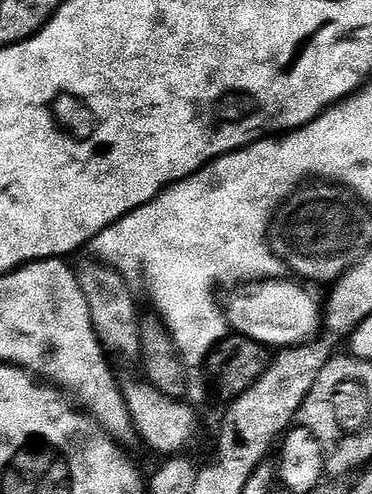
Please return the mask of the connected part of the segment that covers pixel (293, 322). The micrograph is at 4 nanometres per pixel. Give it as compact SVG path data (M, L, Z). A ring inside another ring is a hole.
M271 279L257 283L247 283L235 288L234 293L224 301L226 324L239 337L247 337L256 343L265 345L274 351L281 351L296 345L305 345L317 338L320 333L320 305L314 302L314 297L297 280Z

